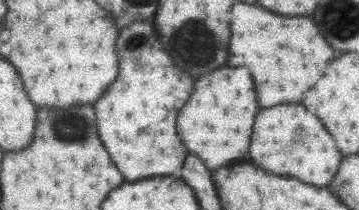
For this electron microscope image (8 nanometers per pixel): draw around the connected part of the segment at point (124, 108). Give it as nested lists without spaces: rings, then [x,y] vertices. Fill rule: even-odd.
[[[135,22],[119,34],[119,78],[115,86],[94,102],[99,134],[111,150],[111,158],[119,162],[119,170],[127,174],[127,182],[147,176],[167,176],[183,166],[187,148],[177,136],[175,118],[193,92],[191,76],[177,68],[159,42],[153,22]]]

